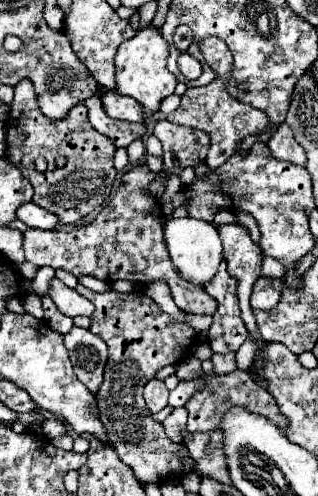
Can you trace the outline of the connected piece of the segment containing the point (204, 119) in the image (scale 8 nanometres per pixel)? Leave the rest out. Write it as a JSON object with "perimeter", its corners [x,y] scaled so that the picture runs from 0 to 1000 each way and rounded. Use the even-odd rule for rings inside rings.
{"perimeter":[[[651,77],[632,89],[632,105],[638,105],[651,129],[670,137],[670,145],[682,145],[676,161],[664,169],[651,169],[651,173],[594,177],[569,194],[563,218],[550,226],[538,226],[525,234],[525,242],[544,246],[544,250],[575,250],[575,254],[594,254],[594,258],[626,258],[626,262],[638,262],[638,266],[657,270],[664,298],[657,298],[657,310],[651,310],[645,327],[651,327],[651,335],[664,343],[676,343],[676,339],[689,339],[695,331],[708,331],[739,310],[745,294],[764,286],[770,274],[821,270],[846,254],[846,234],[827,222],[796,218],[789,210],[739,202],[714,185],[714,165],[720,165],[726,141],[733,141],[733,113],[714,101],[708,85],[695,85],[689,77]]]}

